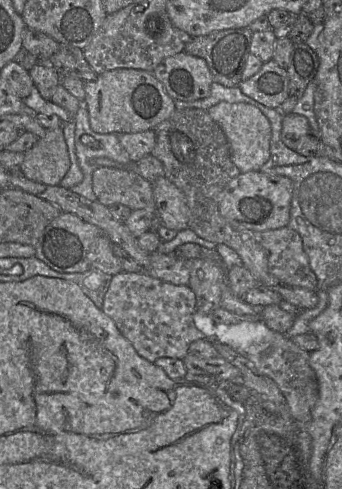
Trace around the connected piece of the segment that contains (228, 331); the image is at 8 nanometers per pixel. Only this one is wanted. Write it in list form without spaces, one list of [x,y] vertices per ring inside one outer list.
[[[262,319],[241,321],[235,324],[215,324],[215,334],[210,341],[226,344],[242,355],[265,351],[274,339],[274,333]]]

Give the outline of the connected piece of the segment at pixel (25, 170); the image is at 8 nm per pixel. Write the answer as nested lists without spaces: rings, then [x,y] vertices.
[[[47,129],[33,147],[24,152],[20,172],[28,179],[47,185],[58,185],[70,167],[63,129]]]

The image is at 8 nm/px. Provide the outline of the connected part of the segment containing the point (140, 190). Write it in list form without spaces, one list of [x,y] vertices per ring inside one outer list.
[[[97,167],[92,173],[92,188],[97,201],[107,207],[124,204],[131,210],[154,210],[152,182],[133,168]]]

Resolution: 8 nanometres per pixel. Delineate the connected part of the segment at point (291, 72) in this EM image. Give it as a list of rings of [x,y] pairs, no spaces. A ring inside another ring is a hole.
[[[293,42],[293,52],[287,73],[289,95],[300,98],[308,84],[314,79],[319,67],[319,59],[306,42]]]

